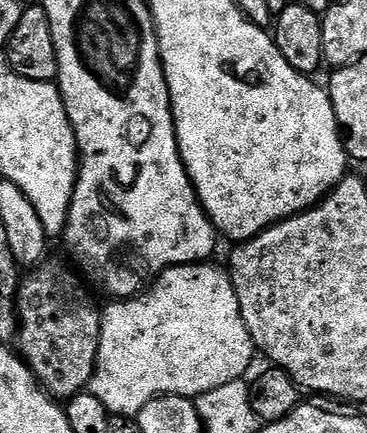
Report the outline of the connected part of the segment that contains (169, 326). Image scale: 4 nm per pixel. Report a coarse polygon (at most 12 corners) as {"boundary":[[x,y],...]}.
{"boundary":[[168,267],[100,316],[87,390],[134,417],[244,379],[225,268]]}

